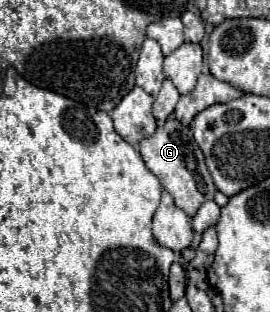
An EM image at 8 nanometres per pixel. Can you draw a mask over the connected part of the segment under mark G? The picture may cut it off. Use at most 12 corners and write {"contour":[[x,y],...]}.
{"contour":[[189,126],[139,142],[147,168],[195,216],[217,188]]}

